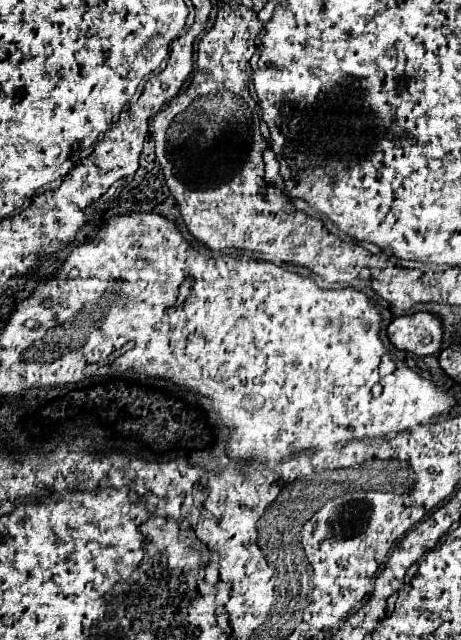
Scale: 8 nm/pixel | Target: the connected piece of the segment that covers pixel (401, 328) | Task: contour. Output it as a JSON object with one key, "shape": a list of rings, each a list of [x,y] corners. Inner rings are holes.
{"shape":[[[415,312],[395,318],[387,326],[387,336],[399,350],[427,356],[441,348],[443,322],[431,312]]]}

